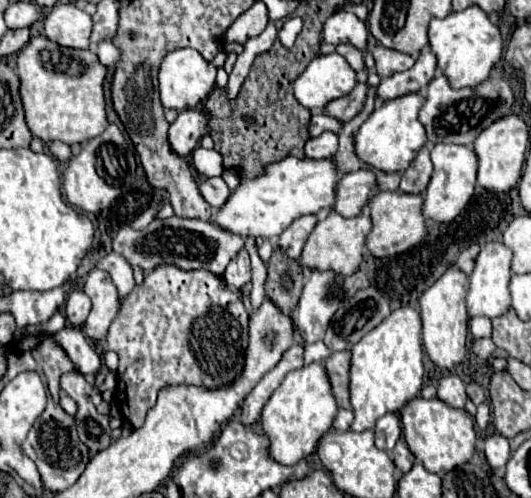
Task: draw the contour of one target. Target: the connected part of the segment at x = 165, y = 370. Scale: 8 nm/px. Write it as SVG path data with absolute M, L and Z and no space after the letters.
M162 265L150 271L140 285L134 285L106 337L98 341L102 351L118 353L120 367L116 395L126 409L126 421L138 429L144 423L146 411L154 405L158 391L166 385L198 385L204 389L218 389L234 383L240 377L246 359L248 317L250 315L244 309L240 297L236 297L230 289L222 289L218 275L210 271L186 273L174 265Z

